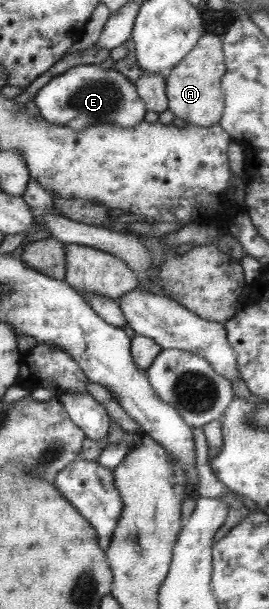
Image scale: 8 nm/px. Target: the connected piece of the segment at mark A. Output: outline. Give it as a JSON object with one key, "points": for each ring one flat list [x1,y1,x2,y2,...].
{"points":[[213,34,201,35,196,46,165,74,164,87,169,112,189,124,197,124,199,128,218,124,224,110,224,90,221,88,220,79,226,70,223,39]]}

